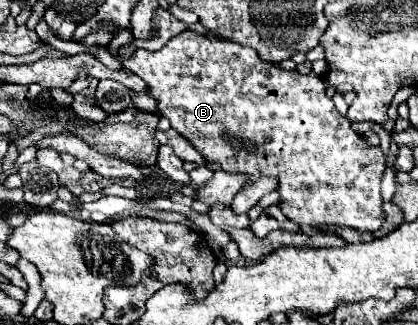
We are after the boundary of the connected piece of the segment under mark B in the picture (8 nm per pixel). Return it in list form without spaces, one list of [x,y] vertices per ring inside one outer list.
[[[183,31],[179,35],[175,35],[161,51],[145,51],[139,49],[133,57],[123,59],[125,69],[133,71],[135,75],[139,75],[145,83],[147,83],[147,93],[155,99],[157,103],[157,111],[159,115],[167,117],[171,121],[171,127],[175,131],[179,131],[179,135],[183,135],[209,163],[217,163],[223,171],[227,173],[239,173],[239,175],[247,175],[247,183],[253,183],[261,177],[275,177],[277,179],[277,193],[279,193],[279,207],[283,211],[283,215],[291,221],[295,221],[297,225],[341,225],[341,227],[351,227],[357,231],[377,231],[383,223],[383,209],[381,209],[381,191],[379,191],[379,183],[381,183],[381,175],[383,175],[383,153],[379,147],[371,147],[363,137],[359,137],[353,129],[349,119],[341,117],[333,105],[333,101],[325,95],[325,83],[321,77],[317,77],[315,73],[309,75],[299,75],[297,71],[285,71],[279,65],[273,63],[265,63],[257,57],[257,51],[253,51],[251,47],[243,47],[231,41],[219,41],[219,39],[209,39],[205,35],[193,33],[193,31]]]

